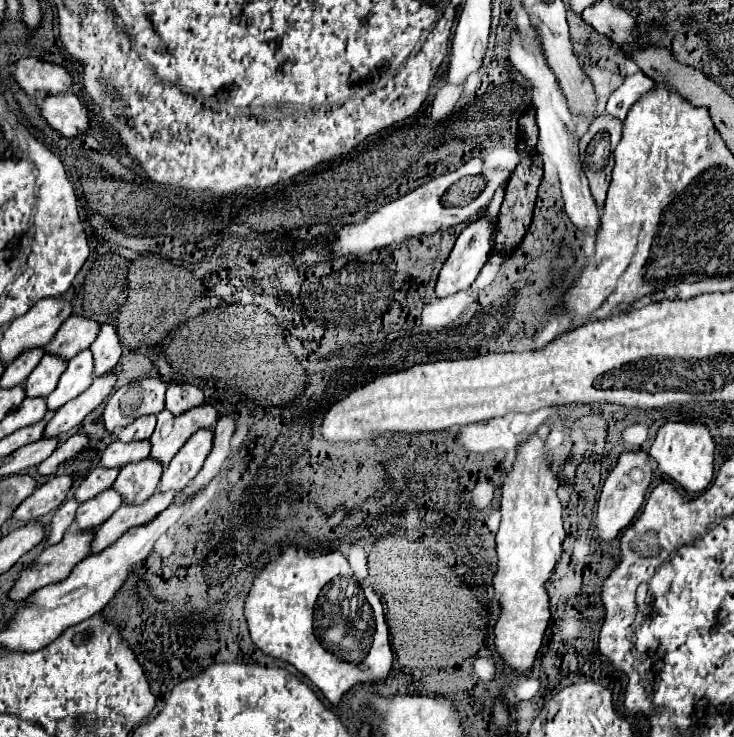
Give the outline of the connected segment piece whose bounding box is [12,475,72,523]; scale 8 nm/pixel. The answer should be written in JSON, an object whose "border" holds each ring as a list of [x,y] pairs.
{"border":[[[58,475],[58,477],[48,479],[28,499],[22,501],[22,505],[14,511],[12,519],[24,521],[24,523],[40,519],[42,515],[46,515],[46,513],[50,513],[50,511],[54,511],[56,507],[62,505],[70,487],[72,487],[70,475]]]}

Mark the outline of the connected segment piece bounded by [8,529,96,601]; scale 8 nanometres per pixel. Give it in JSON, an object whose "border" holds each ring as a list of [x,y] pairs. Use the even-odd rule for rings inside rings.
{"border":[[[68,529],[60,543],[50,545],[16,581],[8,593],[12,599],[26,599],[36,589],[66,579],[76,563],[86,559],[92,549],[96,531],[72,531]]]}

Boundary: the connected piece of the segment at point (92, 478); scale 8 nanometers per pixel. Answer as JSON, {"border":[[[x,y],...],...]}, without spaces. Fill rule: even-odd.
{"border":[[[106,467],[106,469],[94,469],[94,471],[90,471],[90,473],[84,477],[84,481],[80,483],[80,487],[76,489],[74,497],[76,497],[80,503],[84,503],[86,499],[98,495],[100,491],[108,489],[108,487],[116,481],[118,471],[120,471],[118,467]]]}

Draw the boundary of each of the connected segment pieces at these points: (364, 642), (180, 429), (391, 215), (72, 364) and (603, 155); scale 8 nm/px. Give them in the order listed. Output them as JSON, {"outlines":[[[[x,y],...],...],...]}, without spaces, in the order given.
{"outlines":[[[[288,547],[284,549],[284,553],[274,561],[274,563],[268,563],[264,567],[264,571],[260,571],[260,575],[254,579],[254,585],[246,597],[246,605],[244,605],[244,615],[246,615],[246,623],[248,623],[248,629],[250,629],[250,637],[252,641],[266,653],[266,655],[272,655],[280,661],[286,661],[286,663],[292,663],[304,677],[308,677],[320,691],[322,695],[336,707],[340,705],[342,697],[356,685],[362,685],[362,683],[384,683],[392,671],[392,659],[394,659],[394,651],[392,651],[392,645],[390,645],[390,635],[388,635],[388,625],[386,625],[386,617],[384,617],[384,611],[382,611],[382,603],[380,599],[374,595],[372,587],[366,585],[364,581],[358,581],[348,565],[348,561],[344,559],[342,553],[322,553],[320,557],[310,557],[304,549],[298,549],[298,547]]],[[[204,403],[200,407],[194,407],[192,411],[186,411],[184,415],[174,417],[168,409],[160,411],[156,429],[150,437],[152,451],[150,455],[162,461],[164,465],[170,463],[170,459],[178,453],[178,449],[188,441],[188,437],[202,429],[212,427],[218,421],[218,411],[212,403]]],[[[484,171],[484,177],[486,177],[486,187],[484,191],[472,199],[470,203],[466,205],[446,205],[444,203],[444,197],[446,193],[450,191],[450,181],[452,177],[444,179],[444,177],[436,177],[428,183],[424,183],[422,187],[410,191],[408,195],[384,205],[382,209],[378,209],[374,215],[370,215],[364,223],[358,223],[358,225],[346,225],[342,227],[338,233],[336,233],[336,241],[332,245],[332,251],[326,251],[326,255],[362,255],[362,253],[368,253],[376,247],[384,247],[388,243],[396,243],[396,241],[404,241],[406,237],[412,237],[412,235],[422,235],[422,233],[434,233],[438,231],[442,225],[444,227],[450,227],[450,225],[458,225],[458,223],[464,223],[466,219],[482,213],[488,203],[492,201],[496,189],[506,183],[510,179],[510,171]]],[[[84,349],[80,355],[68,361],[68,367],[60,377],[58,387],[46,397],[48,409],[60,409],[64,403],[78,397],[92,385],[92,379],[92,351]]],[[[598,115],[590,129],[580,139],[580,161],[584,173],[590,181],[590,191],[596,203],[606,201],[606,193],[610,187],[610,173],[614,167],[612,151],[620,143],[622,137],[622,121],[612,119],[612,115]]]]}

